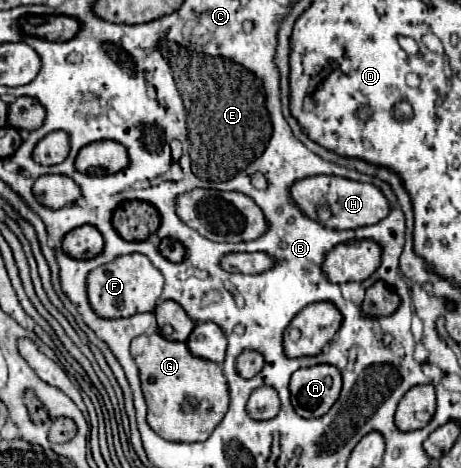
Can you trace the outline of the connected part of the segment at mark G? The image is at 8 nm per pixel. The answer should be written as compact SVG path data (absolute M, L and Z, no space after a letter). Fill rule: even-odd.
M159 332L133 338L131 356L139 366L141 388L147 402L147 424L165 440L207 440L229 408L229 388L221 366L193 356L185 342L165 340ZM185 400L197 402L197 408L183 410L181 406L185 404Z

